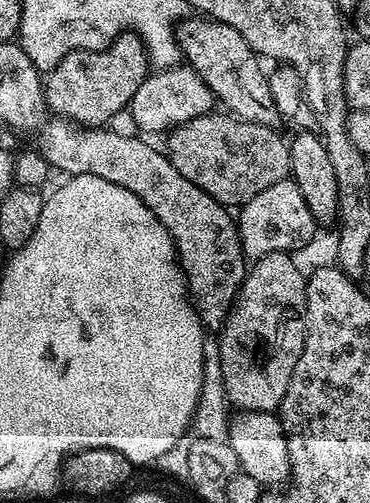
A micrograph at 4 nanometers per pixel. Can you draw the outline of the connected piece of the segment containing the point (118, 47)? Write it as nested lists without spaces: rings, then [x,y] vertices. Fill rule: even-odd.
[[[123,32],[116,36],[106,48],[95,50],[75,50],[67,53],[64,58],[53,67],[52,72],[44,77],[45,103],[52,115],[60,116],[83,128],[104,128],[116,118],[120,112],[124,113],[129,103],[135,98],[135,90],[143,86],[143,82],[151,75],[149,55],[145,53],[145,44],[135,32]]]

